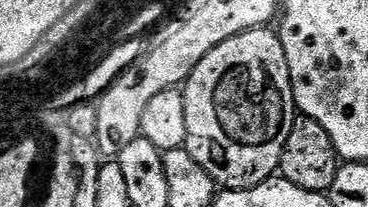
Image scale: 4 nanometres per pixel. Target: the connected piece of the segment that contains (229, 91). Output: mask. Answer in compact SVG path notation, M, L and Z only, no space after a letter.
M254 28L236 34L216 49L209 51L198 64L190 78L181 88L185 111L185 148L168 152L171 155L185 155L194 161L220 187L247 188L262 184L273 176L279 167L275 160L281 160L278 148L284 148L287 137L296 122L294 91L291 89L290 70L281 38L269 28Z

